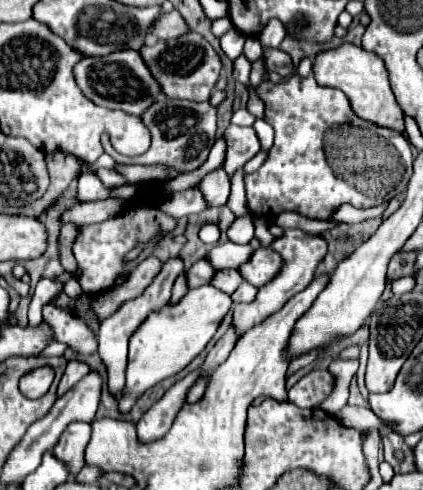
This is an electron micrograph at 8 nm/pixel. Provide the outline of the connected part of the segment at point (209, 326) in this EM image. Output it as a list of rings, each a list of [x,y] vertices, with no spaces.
[[[200,286],[200,288],[188,290],[186,296],[180,298],[180,302],[176,302],[176,304],[168,302],[162,310],[152,312],[138,326],[138,330],[130,336],[126,386],[118,400],[120,410],[128,412],[146,390],[150,390],[156,384],[160,384],[162,380],[182,372],[206,348],[206,344],[214,336],[218,324],[230,310],[230,306],[232,306],[232,300],[228,294],[224,294],[216,288],[210,288],[210,286]]]

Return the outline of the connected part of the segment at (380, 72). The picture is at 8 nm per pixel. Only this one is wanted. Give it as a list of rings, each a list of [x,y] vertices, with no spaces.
[[[342,44],[332,50],[324,50],[314,58],[314,78],[322,86],[338,88],[346,94],[350,100],[350,106],[354,108],[354,114],[374,122],[378,126],[386,126],[398,132],[404,132],[404,112],[396,104],[396,98],[390,90],[388,72],[382,64],[382,60],[374,52],[366,52],[362,46],[354,44]]]

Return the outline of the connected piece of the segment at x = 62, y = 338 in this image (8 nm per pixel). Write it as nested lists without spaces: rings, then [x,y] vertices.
[[[46,304],[44,306],[44,320],[52,326],[54,338],[58,342],[66,342],[70,348],[74,348],[80,354],[96,352],[96,338],[94,338],[94,334],[74,314],[68,314],[68,312],[60,310],[60,308],[54,308],[54,306]]]

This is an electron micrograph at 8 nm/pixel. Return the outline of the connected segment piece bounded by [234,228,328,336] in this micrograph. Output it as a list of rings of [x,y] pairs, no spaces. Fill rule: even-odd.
[[[290,228],[290,230],[284,230],[284,234],[280,238],[274,238],[272,246],[270,246],[274,252],[282,254],[282,268],[278,270],[278,276],[274,276],[274,280],[270,280],[268,284],[264,284],[256,298],[248,304],[240,304],[234,308],[234,326],[238,330],[238,336],[242,336],[246,330],[250,330],[252,326],[260,324],[266,316],[278,312],[278,308],[282,308],[282,304],[286,304],[294,294],[298,294],[300,290],[304,290],[312,278],[314,278],[314,272],[318,268],[318,264],[324,260],[326,252],[328,252],[328,244],[326,240],[322,238],[322,234],[306,234],[302,232],[300,228]]]

